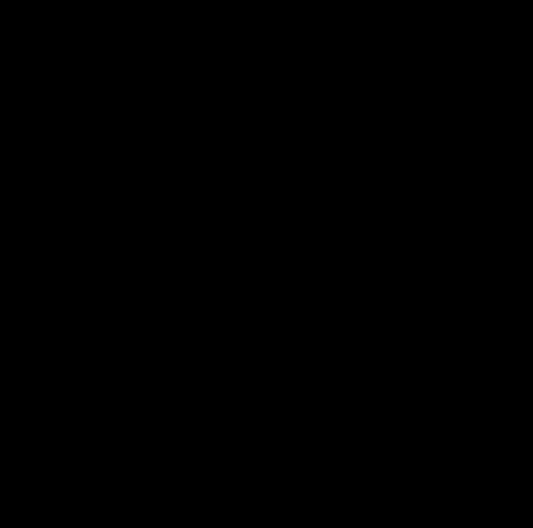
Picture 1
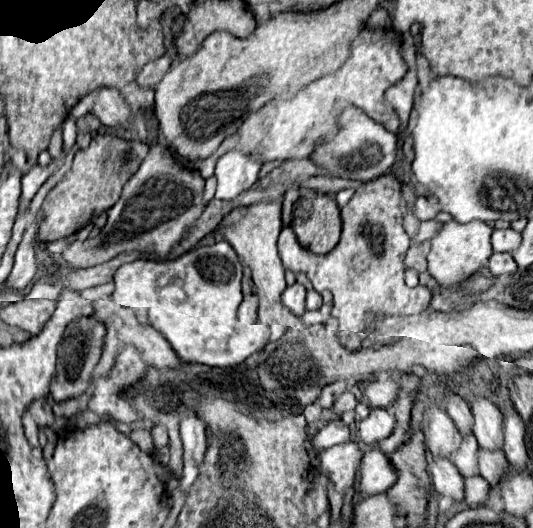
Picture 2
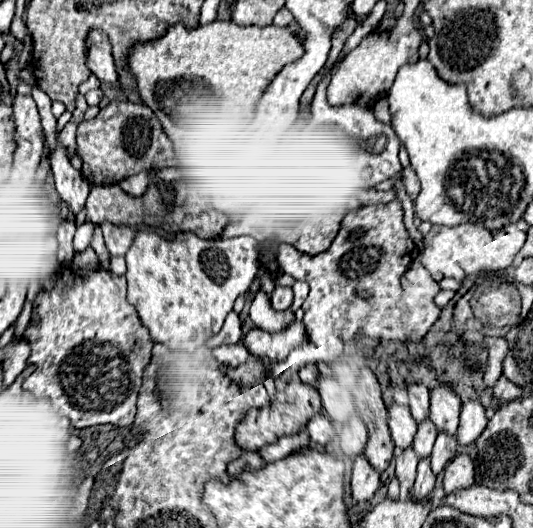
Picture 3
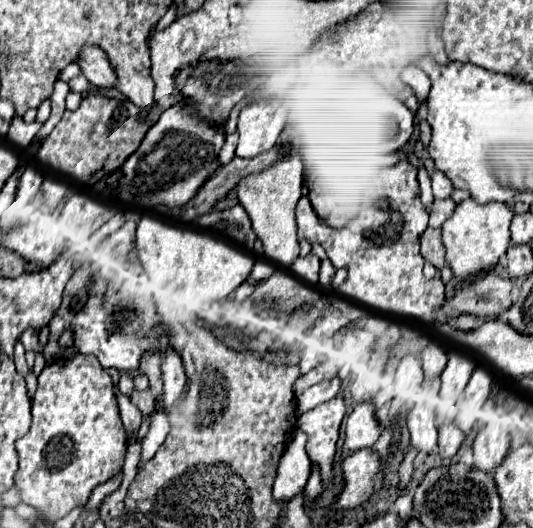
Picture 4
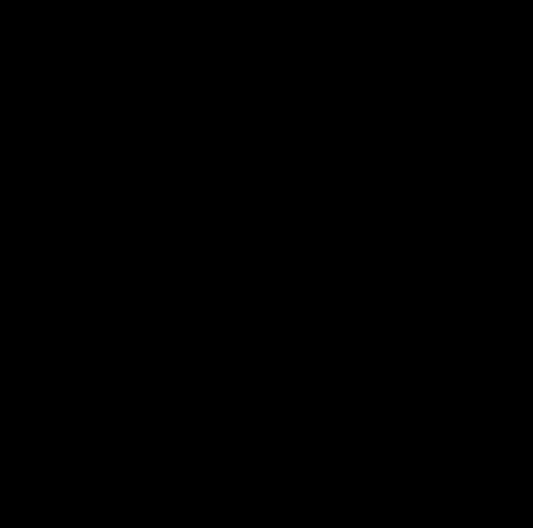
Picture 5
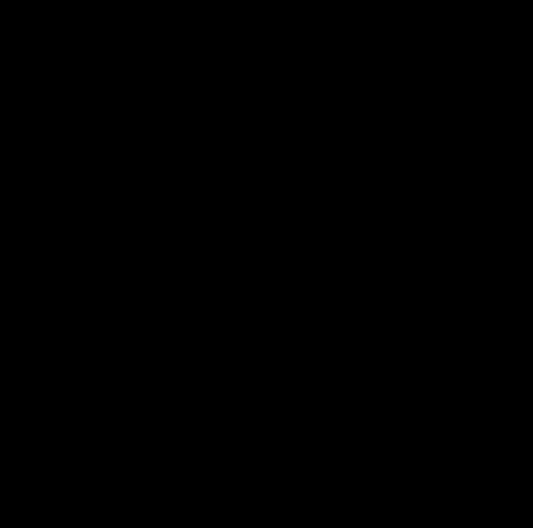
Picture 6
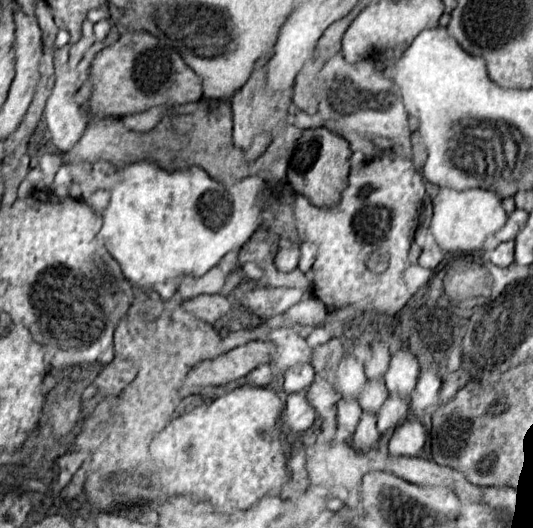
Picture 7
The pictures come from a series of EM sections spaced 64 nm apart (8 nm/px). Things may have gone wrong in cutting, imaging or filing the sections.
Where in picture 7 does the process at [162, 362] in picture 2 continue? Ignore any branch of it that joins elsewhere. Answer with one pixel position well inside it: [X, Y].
[163, 342]

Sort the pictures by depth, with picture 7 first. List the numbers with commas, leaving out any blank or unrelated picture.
7, 3, 4, 2

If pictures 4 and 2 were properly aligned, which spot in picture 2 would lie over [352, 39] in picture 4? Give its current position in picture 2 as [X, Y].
[332, 69]

